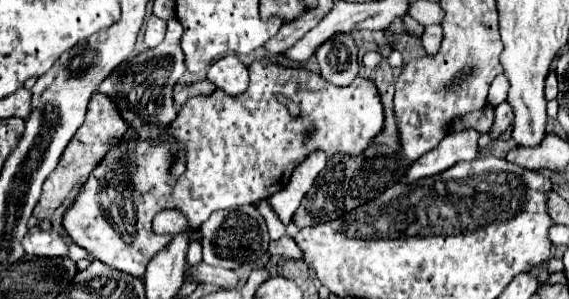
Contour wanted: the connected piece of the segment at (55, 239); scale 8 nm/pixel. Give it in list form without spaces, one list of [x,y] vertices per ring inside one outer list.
[[[37,227],[33,233],[29,233],[23,239],[23,249],[27,255],[35,255],[35,257],[65,257],[67,255],[67,245],[57,231],[41,231]]]

